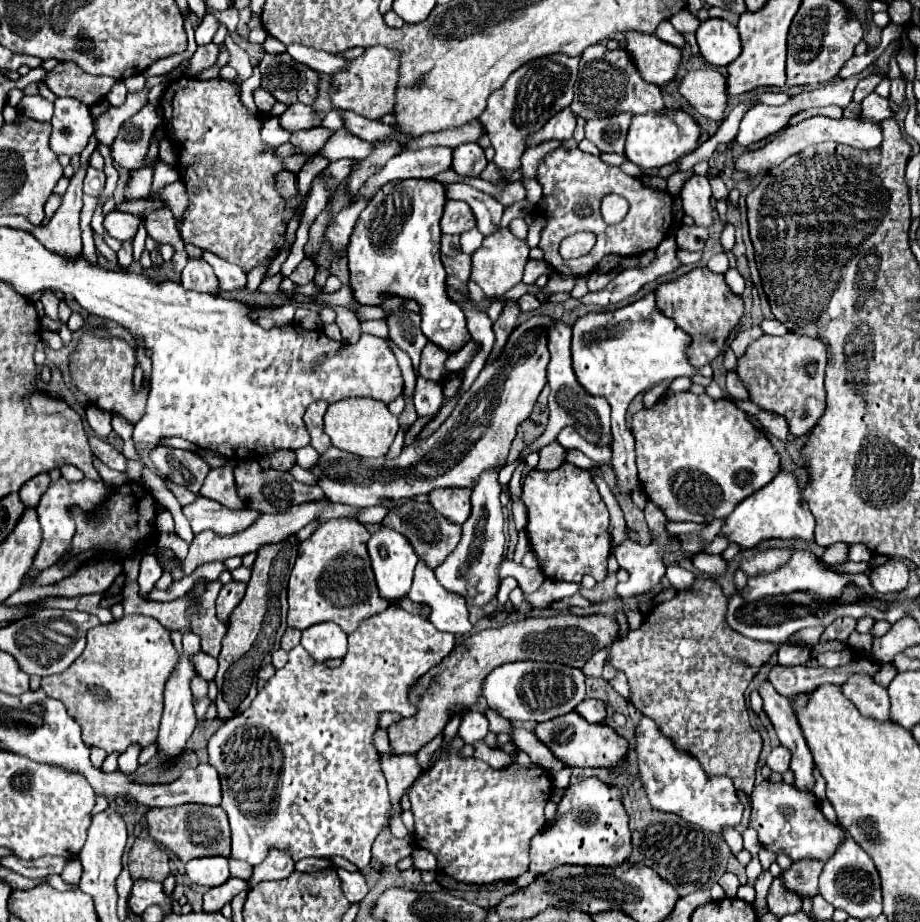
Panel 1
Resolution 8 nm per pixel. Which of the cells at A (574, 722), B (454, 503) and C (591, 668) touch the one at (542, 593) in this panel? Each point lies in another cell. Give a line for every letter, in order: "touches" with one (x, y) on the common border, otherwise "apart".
A: apart
B: apart
C: apart

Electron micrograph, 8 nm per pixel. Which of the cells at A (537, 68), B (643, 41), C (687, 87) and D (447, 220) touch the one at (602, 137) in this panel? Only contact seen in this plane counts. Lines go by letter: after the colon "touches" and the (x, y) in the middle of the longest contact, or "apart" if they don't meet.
A: apart
B: apart
C: apart
D: apart

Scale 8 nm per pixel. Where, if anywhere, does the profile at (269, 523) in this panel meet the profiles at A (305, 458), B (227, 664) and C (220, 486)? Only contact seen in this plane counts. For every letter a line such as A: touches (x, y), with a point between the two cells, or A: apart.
A: apart
B: touches (275, 543)
C: apart

